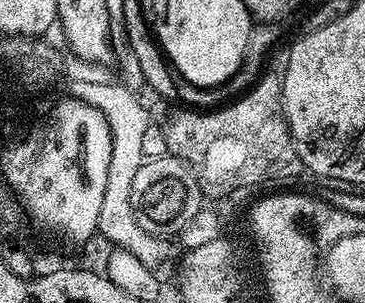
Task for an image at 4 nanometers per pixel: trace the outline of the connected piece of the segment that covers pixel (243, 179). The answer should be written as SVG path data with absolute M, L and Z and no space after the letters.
M265 73L244 95L234 98L228 105L206 111L180 109L181 111L171 112L169 120L161 127L169 155L189 159L197 167L197 171L200 171L204 189L215 195L245 183L257 189L261 187L260 183L277 183L280 179L299 178L303 175L303 168L293 134L289 131L289 122L285 120L285 107L281 104L281 81L280 74Z

